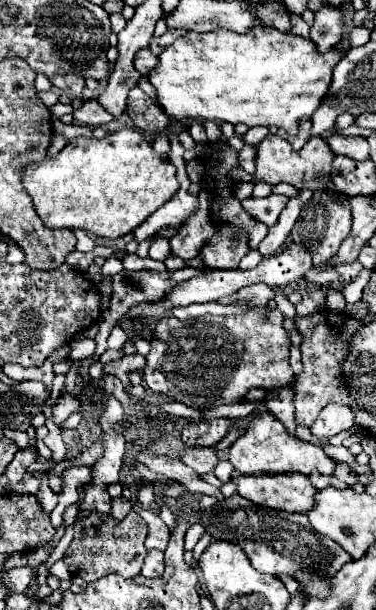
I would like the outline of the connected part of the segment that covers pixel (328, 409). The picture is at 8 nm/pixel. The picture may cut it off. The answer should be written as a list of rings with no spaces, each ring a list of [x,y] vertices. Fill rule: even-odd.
[[[331,402],[317,416],[317,420],[311,426],[311,432],[317,438],[325,440],[325,438],[331,438],[331,436],[335,436],[335,434],[339,434],[343,430],[349,430],[353,424],[355,424],[353,410],[347,408],[347,406]]]

